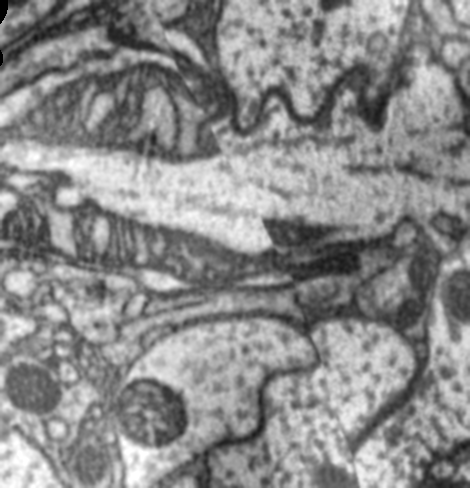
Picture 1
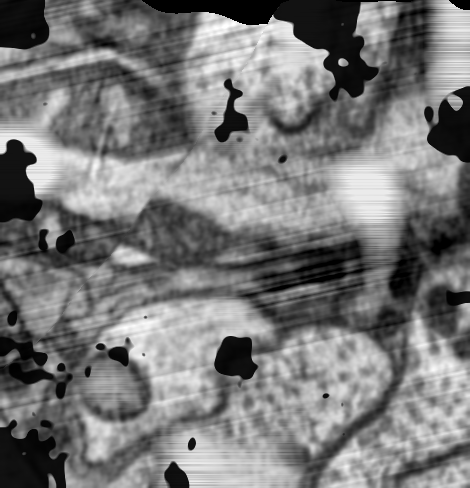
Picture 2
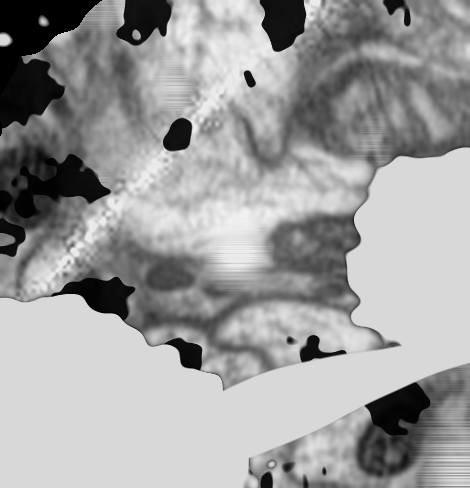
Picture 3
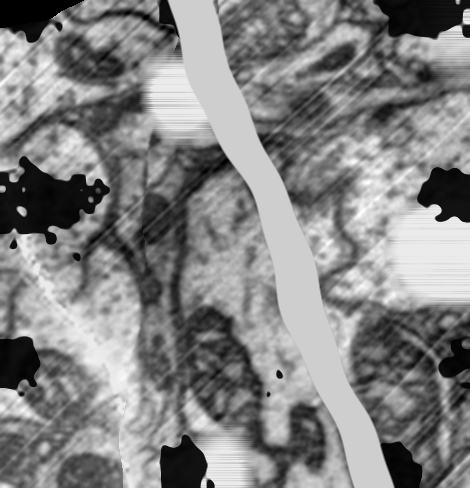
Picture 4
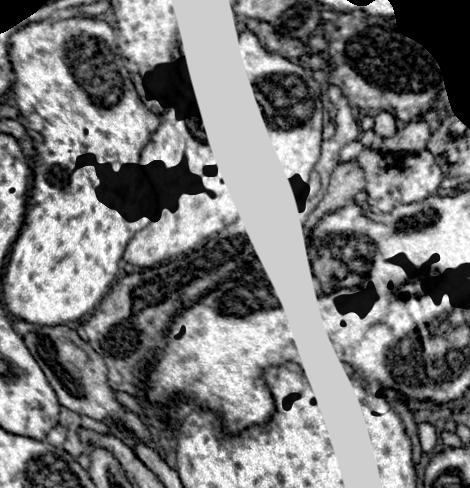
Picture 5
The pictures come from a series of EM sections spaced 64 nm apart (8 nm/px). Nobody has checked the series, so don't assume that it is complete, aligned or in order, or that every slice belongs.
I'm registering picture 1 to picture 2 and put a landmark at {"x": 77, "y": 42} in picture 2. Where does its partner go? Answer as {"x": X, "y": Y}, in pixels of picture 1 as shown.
{"x": 119, "y": 46}

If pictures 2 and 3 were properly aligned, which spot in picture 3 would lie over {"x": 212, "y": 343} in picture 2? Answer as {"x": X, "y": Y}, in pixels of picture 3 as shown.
{"x": 276, "y": 343}

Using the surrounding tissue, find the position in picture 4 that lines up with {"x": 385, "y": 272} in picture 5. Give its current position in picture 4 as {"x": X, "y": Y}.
{"x": 271, "y": 409}

